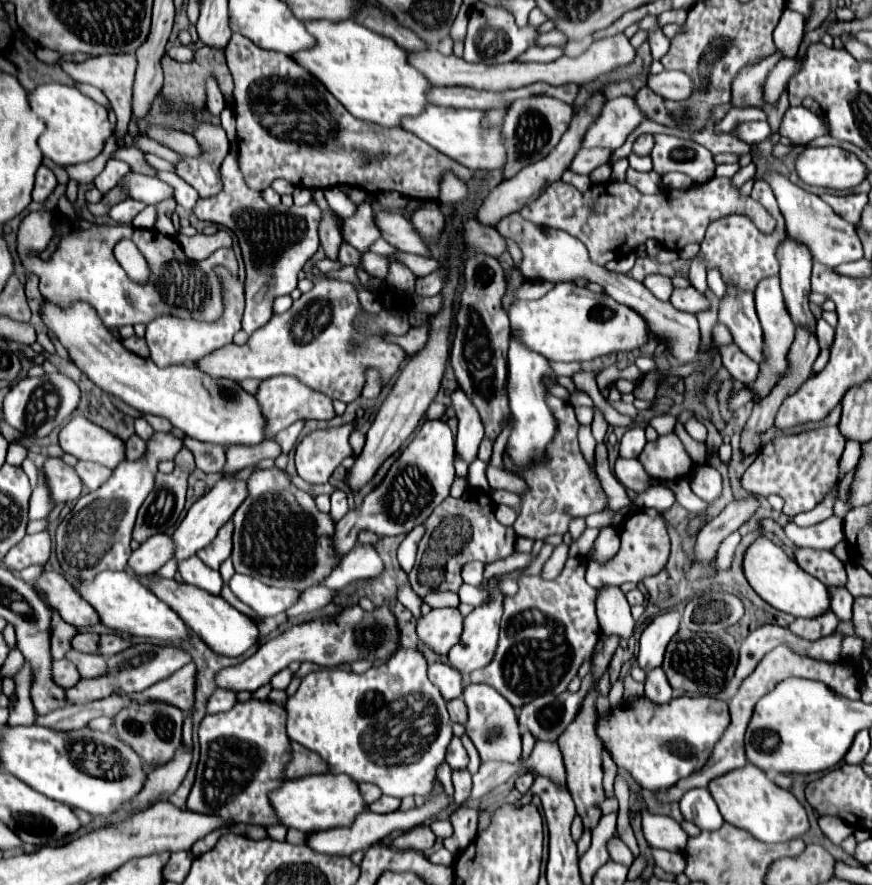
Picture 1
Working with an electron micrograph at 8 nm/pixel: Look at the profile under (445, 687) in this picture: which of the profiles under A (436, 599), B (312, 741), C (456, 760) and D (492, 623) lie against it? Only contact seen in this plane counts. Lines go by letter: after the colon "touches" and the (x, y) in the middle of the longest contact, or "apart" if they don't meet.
A: apart
B: touches (434, 685)
C: apart
D: touches (457, 670)

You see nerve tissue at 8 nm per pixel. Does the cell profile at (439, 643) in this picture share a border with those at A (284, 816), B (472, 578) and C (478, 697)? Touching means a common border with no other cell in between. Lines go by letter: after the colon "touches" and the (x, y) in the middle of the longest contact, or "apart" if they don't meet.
A: apart
B: apart
C: apart

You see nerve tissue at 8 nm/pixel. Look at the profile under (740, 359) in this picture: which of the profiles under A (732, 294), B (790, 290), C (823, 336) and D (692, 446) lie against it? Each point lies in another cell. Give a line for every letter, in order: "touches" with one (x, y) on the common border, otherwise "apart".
A: touches (746, 354)
B: apart
C: apart
D: apart

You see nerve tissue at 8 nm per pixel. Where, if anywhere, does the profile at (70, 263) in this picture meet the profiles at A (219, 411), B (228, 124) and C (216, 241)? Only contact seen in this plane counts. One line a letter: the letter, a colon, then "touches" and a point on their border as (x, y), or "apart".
A: touches (87, 305)
B: apart
C: touches (193, 258)

